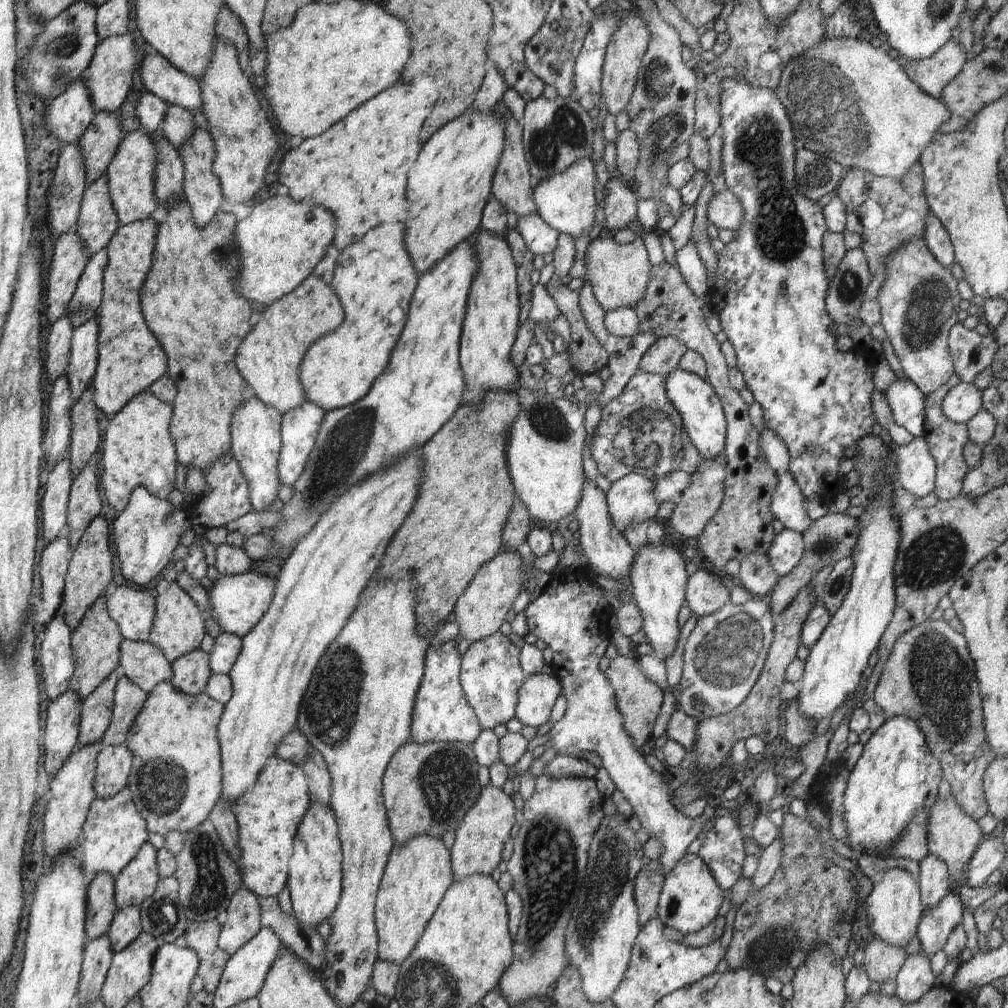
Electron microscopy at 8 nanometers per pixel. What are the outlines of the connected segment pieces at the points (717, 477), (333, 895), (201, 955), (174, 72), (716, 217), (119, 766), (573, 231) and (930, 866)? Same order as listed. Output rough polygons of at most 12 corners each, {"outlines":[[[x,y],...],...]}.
{"outlines":[[[702,459],[669,518],[692,544],[722,504],[726,459]],[[311,801],[288,861],[293,913],[337,907],[343,852],[331,807]],[[218,919],[190,922],[186,947],[198,955],[197,976],[218,988],[231,957],[217,943]],[[146,53],[144,88],[166,103],[201,111],[198,81],[160,53]],[[730,190],[713,193],[707,219],[717,228],[735,230],[743,206]],[[125,744],[102,746],[93,782],[96,799],[127,787],[133,754]],[[581,158],[535,181],[537,213],[559,233],[588,235],[596,170]],[[928,853],[919,860],[923,908],[935,907],[953,886],[946,863]]]}

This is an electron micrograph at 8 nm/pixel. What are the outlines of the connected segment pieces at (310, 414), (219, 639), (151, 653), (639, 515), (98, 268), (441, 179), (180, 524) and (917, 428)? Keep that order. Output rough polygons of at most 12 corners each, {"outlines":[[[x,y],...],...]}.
{"outlines":[[[304,401],[281,416],[280,484],[301,477],[325,414]],[[222,631],[209,654],[210,670],[229,674],[241,638]],[[122,639],[119,670],[148,694],[172,678],[150,641]],[[630,473],[605,495],[615,529],[656,520],[655,484]],[[107,250],[89,258],[65,316],[74,330],[98,318]],[[468,110],[422,146],[404,244],[418,276],[481,226],[503,119]],[[145,486],[113,525],[122,576],[140,588],[167,573],[193,528]],[[906,377],[883,392],[896,424],[924,436],[925,396]]]}

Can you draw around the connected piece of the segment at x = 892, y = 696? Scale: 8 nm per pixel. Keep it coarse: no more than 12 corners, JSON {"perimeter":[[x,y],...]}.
{"perimeter":[[928,619],[874,692],[924,732],[955,801],[988,812],[997,757],[964,635]]}

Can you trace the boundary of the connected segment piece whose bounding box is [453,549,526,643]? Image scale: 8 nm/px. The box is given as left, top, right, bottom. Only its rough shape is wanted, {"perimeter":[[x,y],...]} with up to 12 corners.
{"perimeter":[[515,549],[485,562],[458,598],[466,640],[499,631],[523,588]]}

